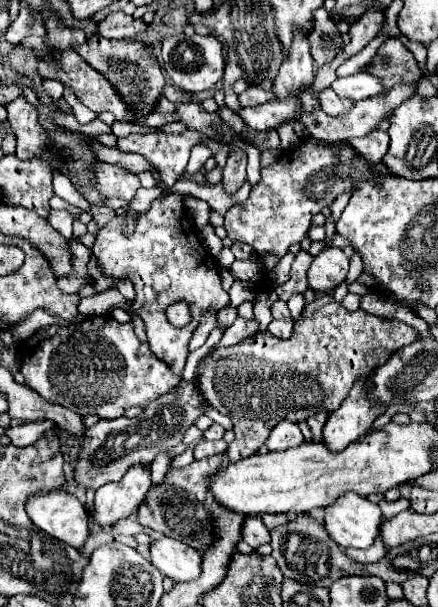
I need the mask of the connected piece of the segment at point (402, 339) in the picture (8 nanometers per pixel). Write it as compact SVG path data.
M331 293L317 297L313 303L305 305L301 317L295 321L293 335L289 339L269 339L267 333L257 333L251 341L241 345L233 345L227 349L215 351L199 369L197 383L211 407L219 413L227 415L233 421L235 439L227 447L227 459L231 463L251 457L265 443L269 431L279 421L305 421L317 411L333 413L339 409L341 401L351 391L353 383L361 375L369 375L375 367L383 365L393 351L409 345L417 339L417 331L395 319L381 319L365 313L363 309L347 311L341 303L337 303Z

